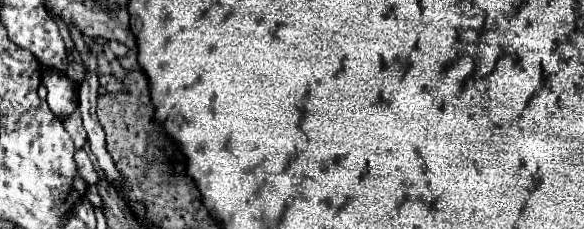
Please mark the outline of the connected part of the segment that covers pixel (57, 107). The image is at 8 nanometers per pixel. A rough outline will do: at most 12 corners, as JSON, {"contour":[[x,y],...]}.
{"contour":[[46,69],[42,83],[58,119],[76,109],[74,83],[56,69]]}

